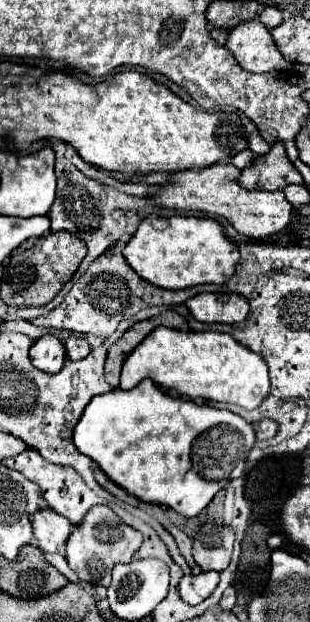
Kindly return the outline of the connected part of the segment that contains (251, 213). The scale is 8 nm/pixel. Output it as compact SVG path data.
M215 164L203 170L185 170L171 174L171 182L161 186L157 192L157 202L165 208L177 210L195 210L211 216L223 216L231 222L231 226L249 236L249 238L267 238L285 230L291 222L293 206L287 202L281 190L277 192L261 192L261 190L245 190L237 182L239 170L233 164Z

